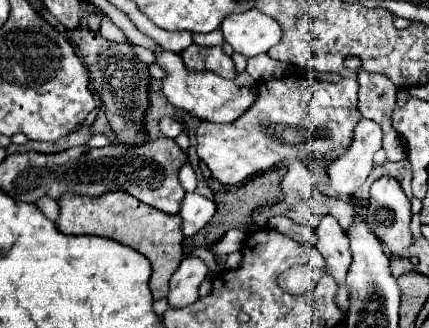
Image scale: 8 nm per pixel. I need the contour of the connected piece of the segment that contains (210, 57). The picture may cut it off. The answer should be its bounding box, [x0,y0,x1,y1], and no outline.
[181,45,235,79]

